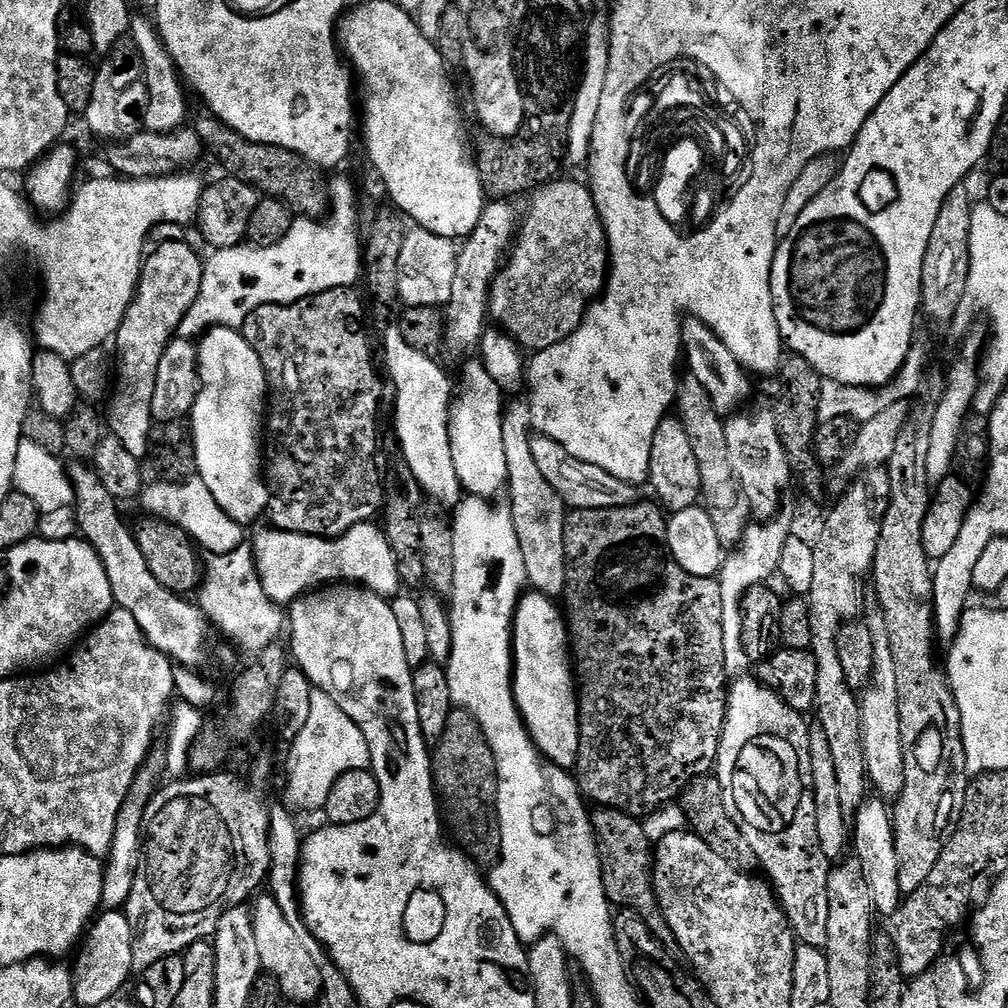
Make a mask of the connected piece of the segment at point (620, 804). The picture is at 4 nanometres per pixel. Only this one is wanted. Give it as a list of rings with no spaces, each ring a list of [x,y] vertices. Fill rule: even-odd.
[[[637,502],[617,508],[578,508],[569,511],[564,522],[566,586],[562,604],[566,609],[570,655],[574,661],[580,701],[580,745],[574,765],[574,779],[580,785],[580,795],[585,801],[592,803],[593,800],[593,805],[617,808],[637,818],[649,816],[651,812],[679,801],[691,780],[707,776],[715,769],[720,739],[724,733],[724,719],[728,716],[730,687],[729,673],[724,671],[720,581],[710,576],[695,576],[678,566],[668,550],[668,520],[665,513],[655,503],[652,504]]]

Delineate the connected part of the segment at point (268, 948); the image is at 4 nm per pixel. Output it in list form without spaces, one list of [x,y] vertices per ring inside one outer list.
[[[257,895],[250,904],[261,969],[267,975],[275,976],[280,984],[281,997],[285,1001],[293,1000],[296,1004],[308,1004],[311,1000],[319,1001],[321,999],[320,971],[318,962],[314,962],[314,954],[306,950],[306,945],[302,943],[302,938],[298,938],[294,926],[286,922],[286,914],[278,910],[278,902],[274,902],[272,895],[263,895]]]

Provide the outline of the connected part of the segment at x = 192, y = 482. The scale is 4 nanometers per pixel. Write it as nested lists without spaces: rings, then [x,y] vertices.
[[[189,478],[179,482],[159,483],[149,483],[143,489],[142,501],[144,500],[144,508],[148,511],[145,513],[177,524],[205,553],[230,552],[245,543],[245,525],[234,522],[234,518],[230,518],[218,506],[218,502],[214,502],[214,494],[210,494],[210,490],[206,490],[206,482],[202,482],[198,478]]]

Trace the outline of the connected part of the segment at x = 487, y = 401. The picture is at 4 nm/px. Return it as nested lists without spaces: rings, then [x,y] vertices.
[[[483,359],[476,361],[464,372],[458,382],[458,391],[450,404],[448,414],[448,433],[450,450],[454,454],[454,470],[458,470],[461,489],[469,497],[491,501],[505,491],[508,482],[506,449],[502,446],[502,418],[505,401],[500,401],[502,390],[490,378]]]

